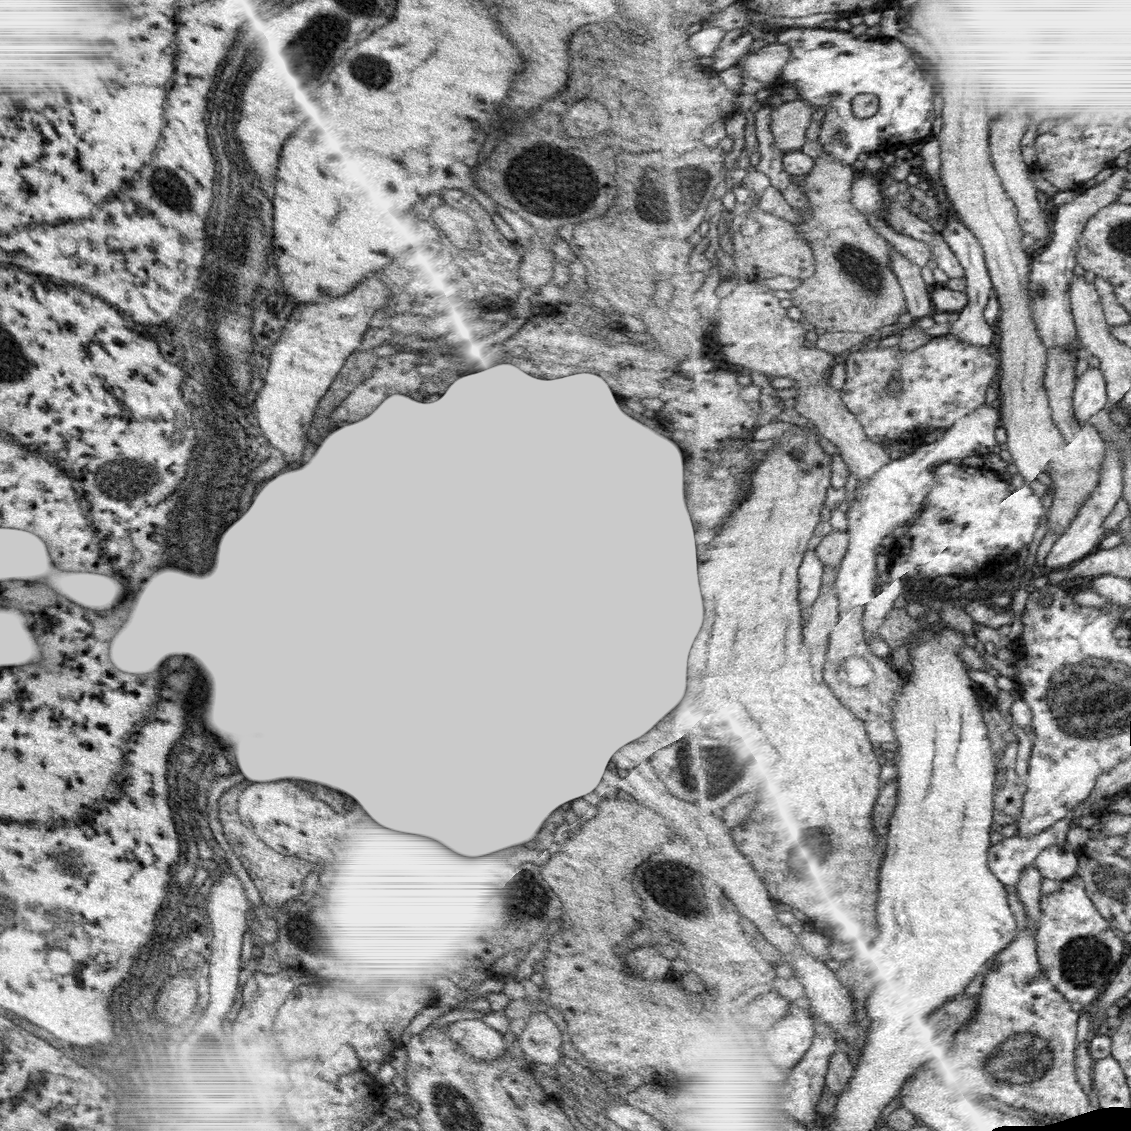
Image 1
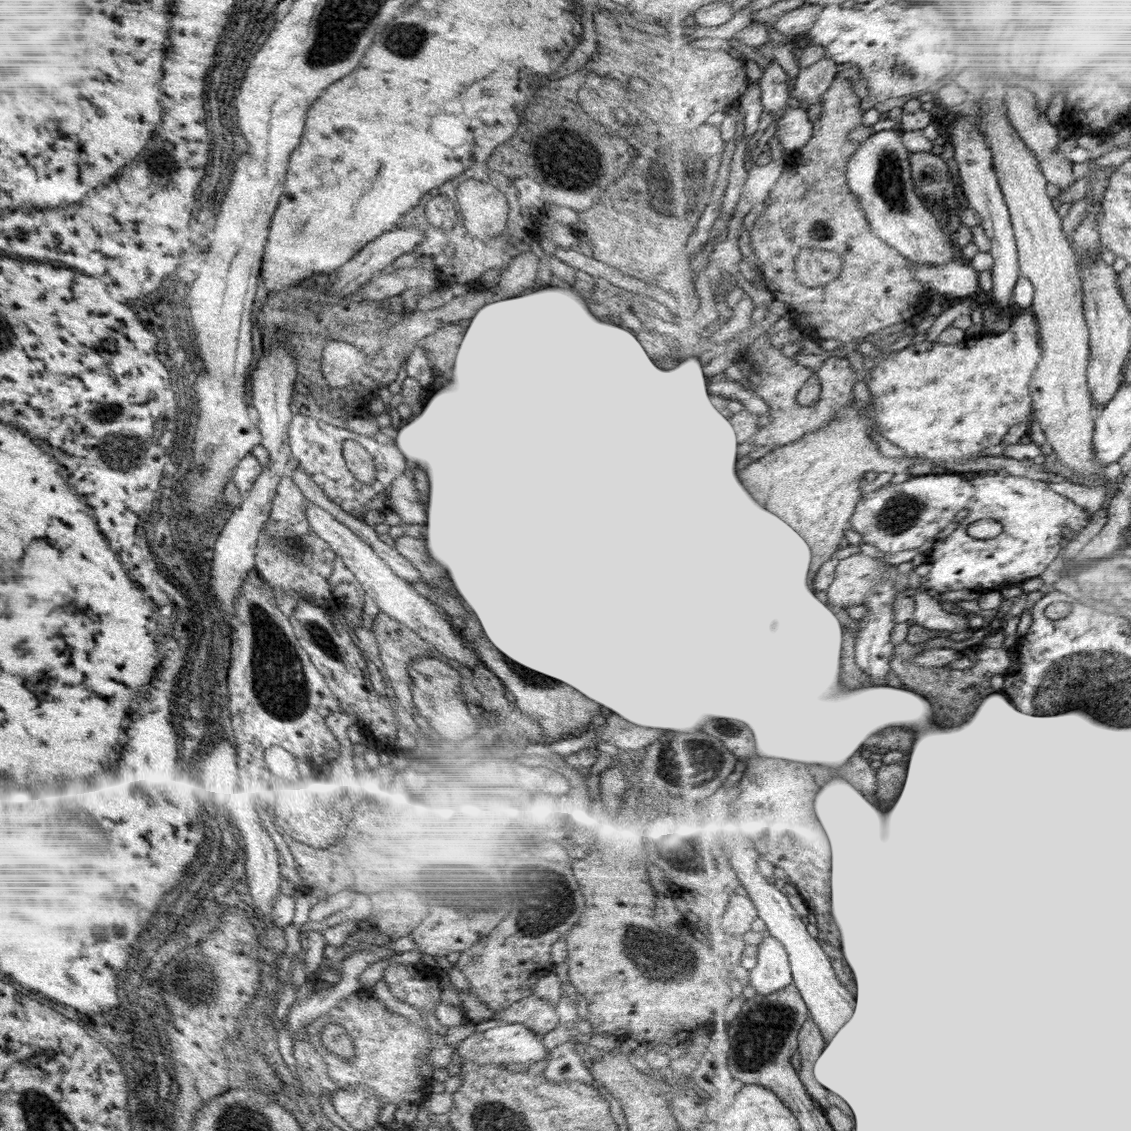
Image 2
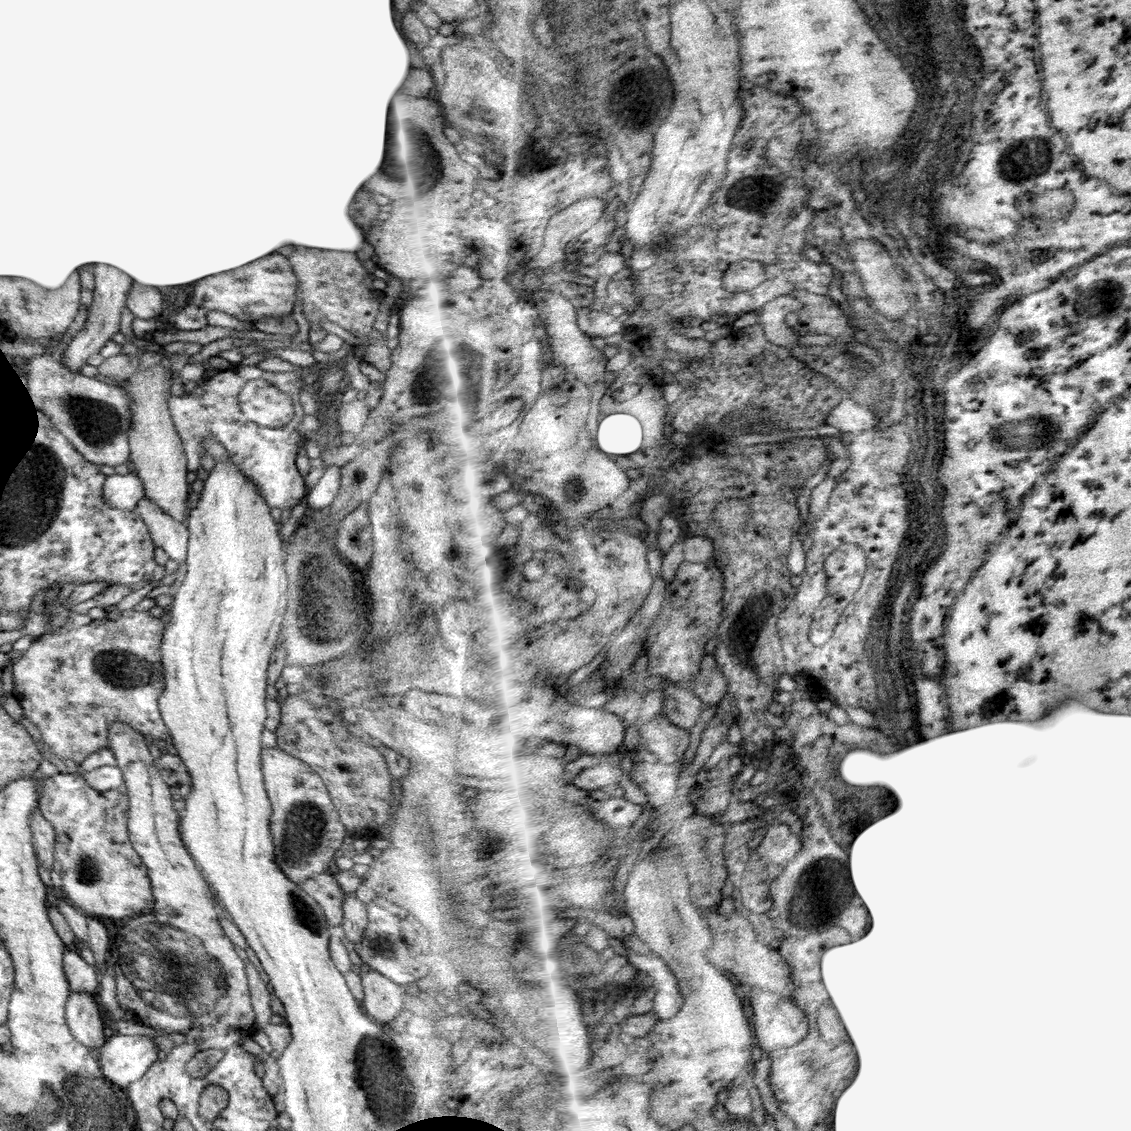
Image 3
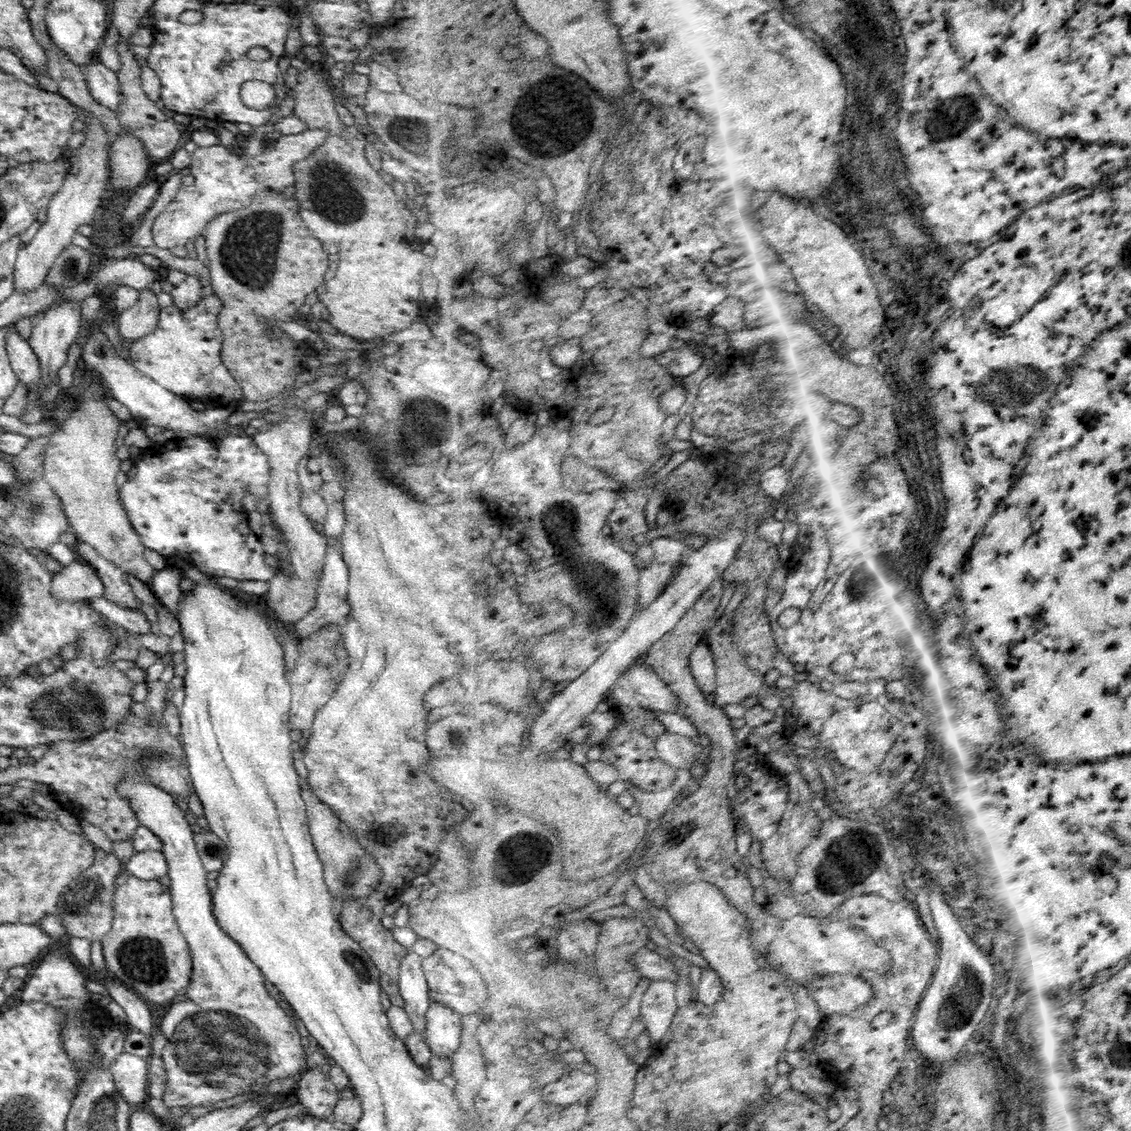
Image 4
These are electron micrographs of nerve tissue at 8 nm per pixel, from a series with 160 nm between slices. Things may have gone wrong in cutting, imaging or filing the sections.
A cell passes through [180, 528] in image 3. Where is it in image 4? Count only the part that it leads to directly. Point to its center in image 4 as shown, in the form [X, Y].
[116, 590]

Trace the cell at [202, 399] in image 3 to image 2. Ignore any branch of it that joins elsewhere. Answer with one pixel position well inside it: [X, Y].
[1035, 514]

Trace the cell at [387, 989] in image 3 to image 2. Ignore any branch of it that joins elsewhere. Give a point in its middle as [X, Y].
[775, 969]

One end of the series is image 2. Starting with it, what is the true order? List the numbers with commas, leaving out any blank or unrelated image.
2, 1, 4, 3

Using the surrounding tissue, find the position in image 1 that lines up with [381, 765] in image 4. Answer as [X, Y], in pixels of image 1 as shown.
[791, 776]

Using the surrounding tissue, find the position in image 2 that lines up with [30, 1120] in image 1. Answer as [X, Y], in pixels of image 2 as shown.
[53, 1099]

